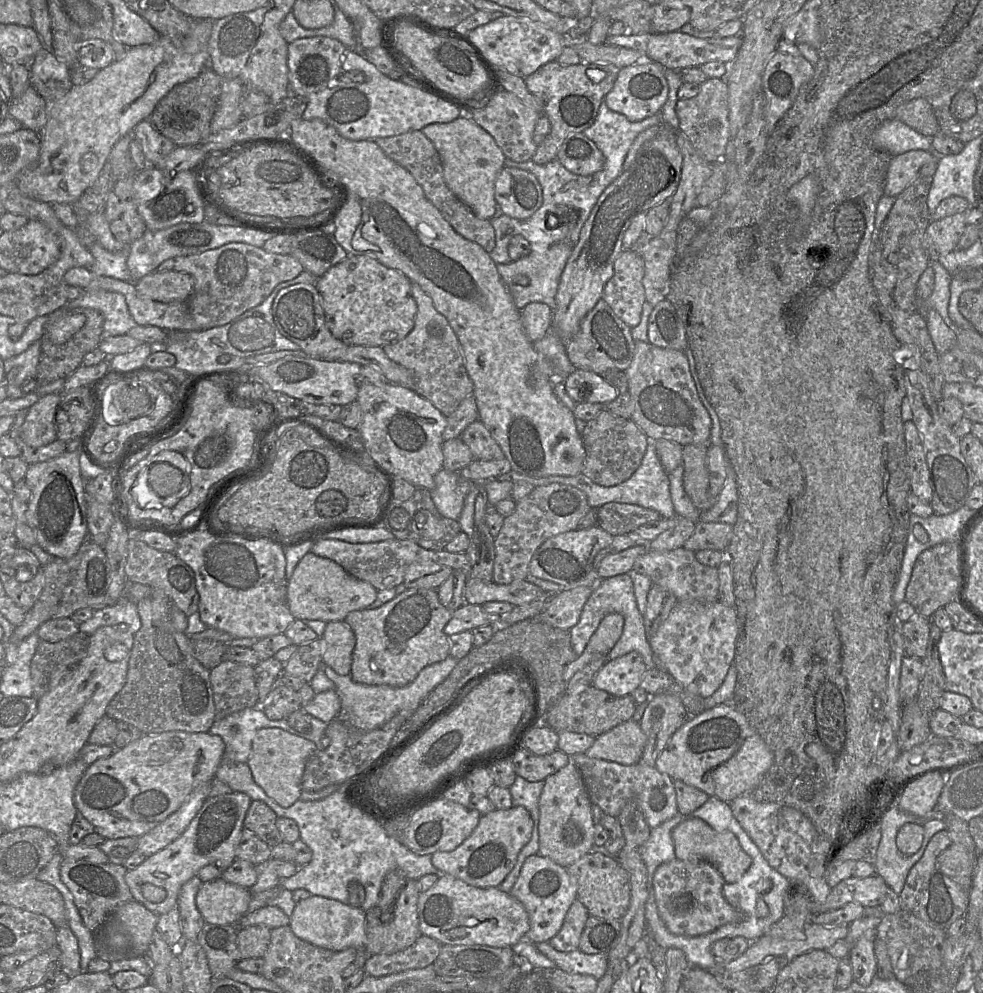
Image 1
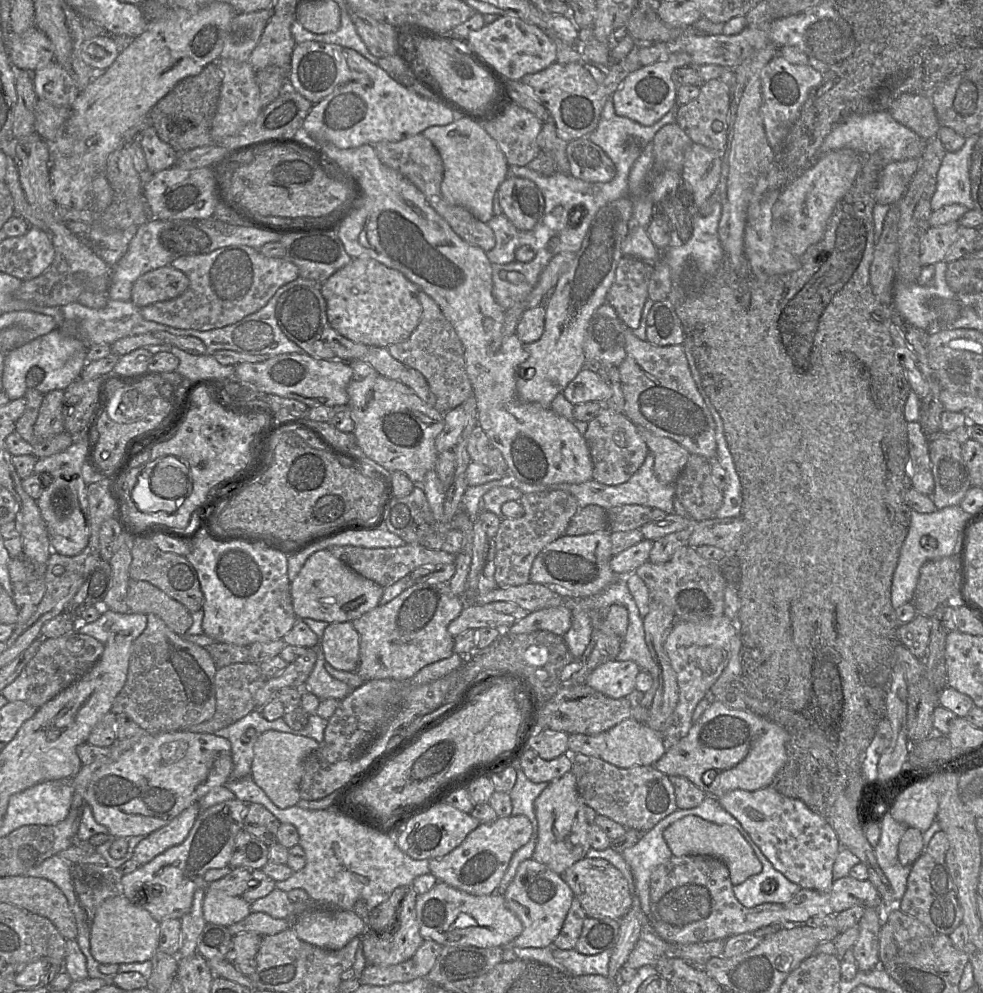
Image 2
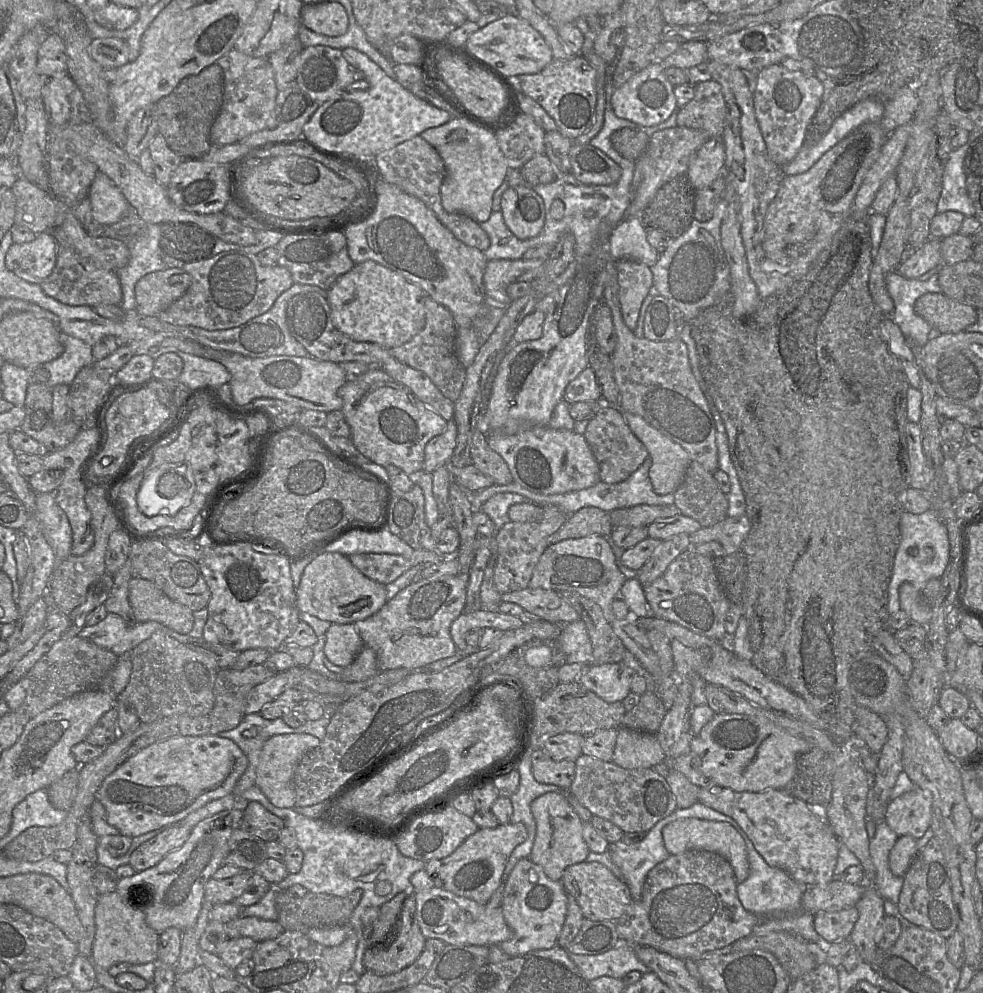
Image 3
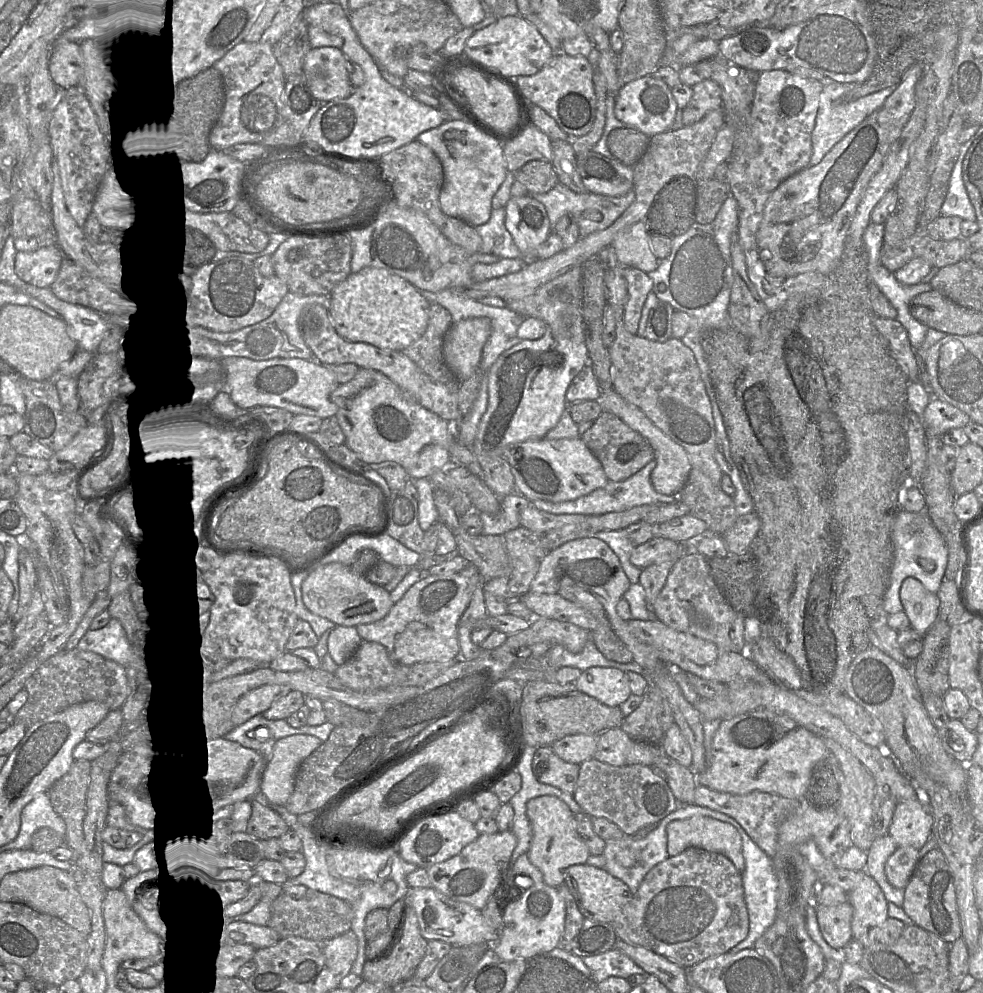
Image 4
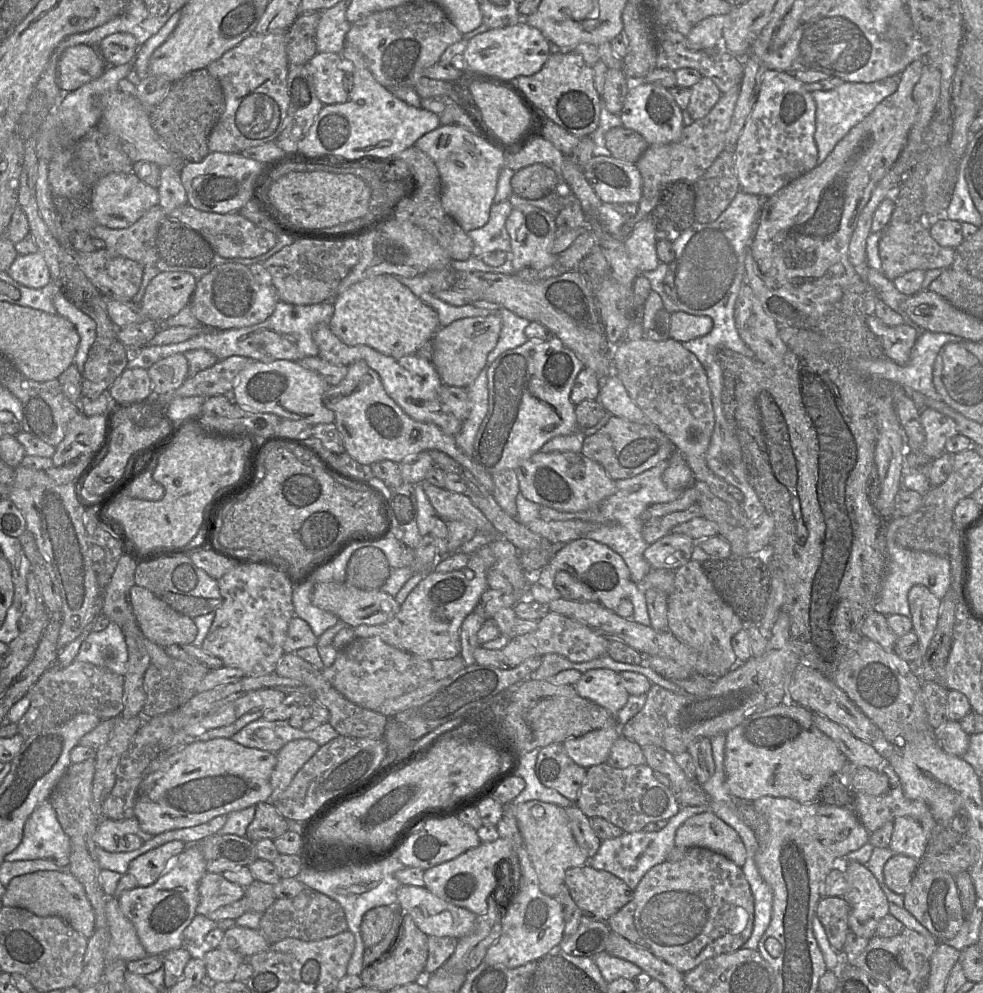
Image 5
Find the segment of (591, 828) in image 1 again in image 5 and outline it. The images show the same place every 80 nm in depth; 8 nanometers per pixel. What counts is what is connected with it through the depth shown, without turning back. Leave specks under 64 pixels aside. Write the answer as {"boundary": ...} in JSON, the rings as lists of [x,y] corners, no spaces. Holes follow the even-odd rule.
{"boundary":[[[538,800],[519,805],[504,805],[515,817],[525,847],[537,873],[540,890],[550,897],[556,897],[565,885],[568,869],[588,864],[589,858],[578,846],[567,819],[565,809],[555,804]]]}

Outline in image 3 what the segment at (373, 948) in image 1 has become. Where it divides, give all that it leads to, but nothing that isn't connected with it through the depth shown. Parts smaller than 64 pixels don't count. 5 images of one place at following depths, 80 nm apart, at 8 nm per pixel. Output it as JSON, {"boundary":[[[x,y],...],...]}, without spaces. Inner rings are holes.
{"boundary":[[[408,891],[397,921],[397,939],[387,951],[365,951],[363,964],[366,971],[377,975],[394,974],[410,966],[422,953],[426,938],[422,934],[417,916],[415,892]]]}

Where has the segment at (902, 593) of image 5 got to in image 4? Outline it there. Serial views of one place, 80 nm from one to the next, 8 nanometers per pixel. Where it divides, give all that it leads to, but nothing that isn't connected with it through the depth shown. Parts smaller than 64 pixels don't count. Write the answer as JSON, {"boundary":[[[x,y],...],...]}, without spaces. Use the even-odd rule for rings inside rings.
{"boundary":[[[926,509],[925,511],[914,513],[900,510],[892,526],[891,538],[894,547],[894,563],[883,603],[884,616],[903,611],[900,588],[906,578],[912,577],[919,580],[927,591],[937,594],[948,562],[946,544],[931,521]],[[920,558],[932,560],[935,564],[935,569],[932,572],[926,572],[918,563]]]}

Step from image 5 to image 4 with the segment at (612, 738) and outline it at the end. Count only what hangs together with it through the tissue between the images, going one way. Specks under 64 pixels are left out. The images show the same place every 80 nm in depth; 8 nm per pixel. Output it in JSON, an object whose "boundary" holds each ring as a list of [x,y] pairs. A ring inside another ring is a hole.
{"boundary":[[[576,734],[555,741],[551,748],[565,762],[580,765],[593,759],[597,742],[597,735]]]}

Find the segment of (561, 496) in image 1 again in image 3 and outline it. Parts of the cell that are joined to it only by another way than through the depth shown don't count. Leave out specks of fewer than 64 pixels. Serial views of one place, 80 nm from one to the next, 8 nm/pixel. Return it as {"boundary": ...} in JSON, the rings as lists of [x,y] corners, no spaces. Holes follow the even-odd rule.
{"boundary":[[[545,506],[540,520],[534,522],[509,521],[496,532],[498,544],[496,566],[494,569],[494,584],[500,594],[526,589],[536,564],[544,550],[549,546],[549,537],[567,520],[556,506]]]}

